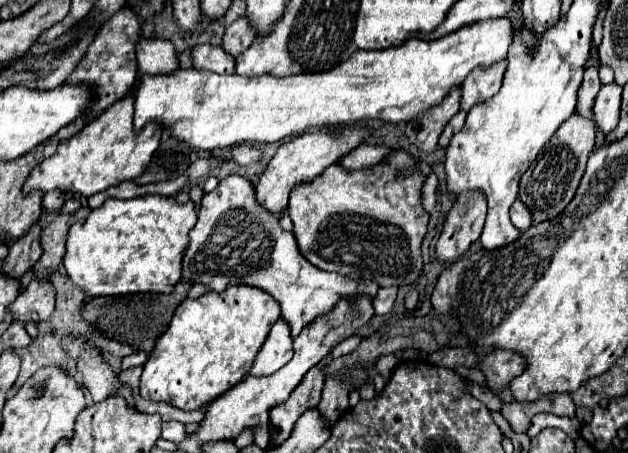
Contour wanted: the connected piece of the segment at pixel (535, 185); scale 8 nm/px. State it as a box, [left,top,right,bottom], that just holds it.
[518,114,596,222]

